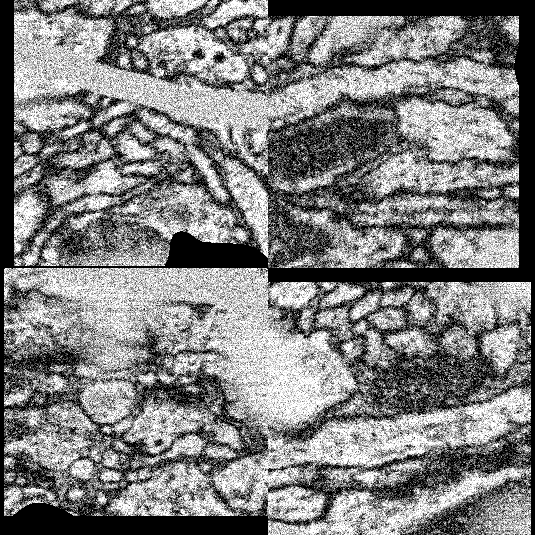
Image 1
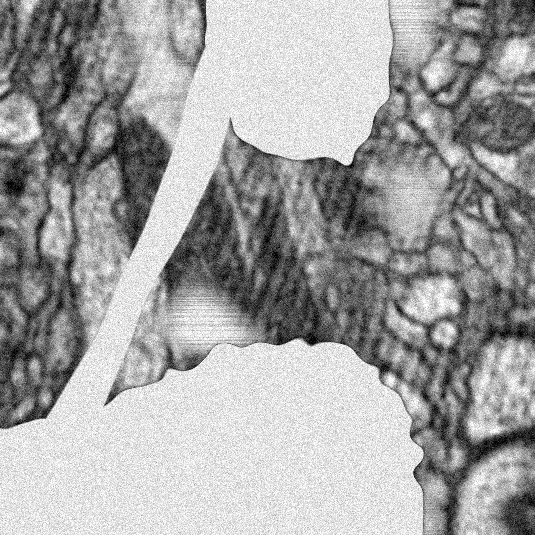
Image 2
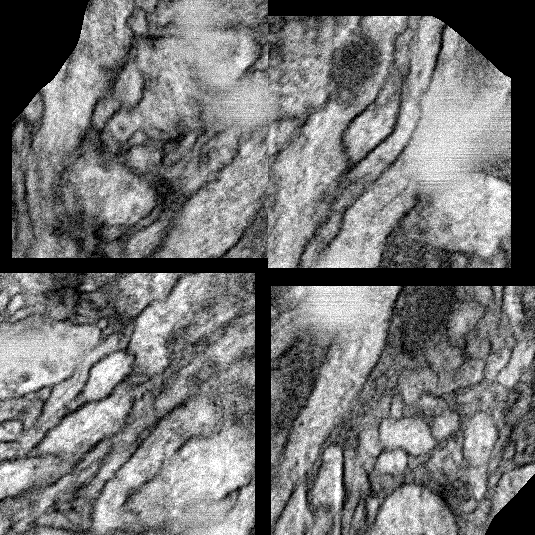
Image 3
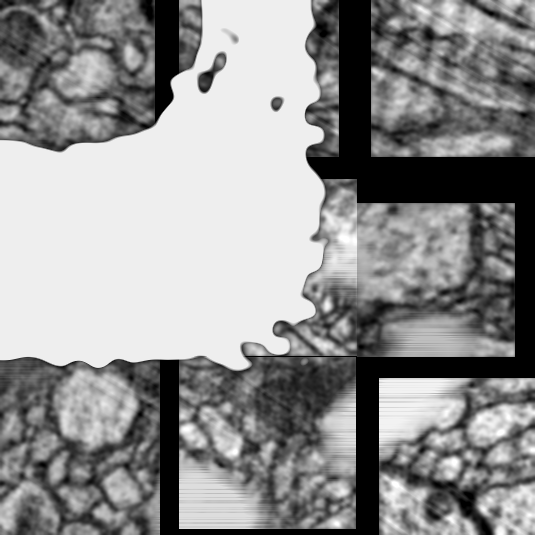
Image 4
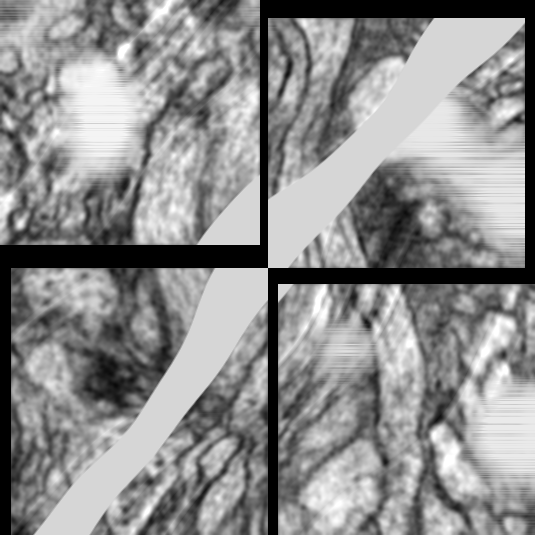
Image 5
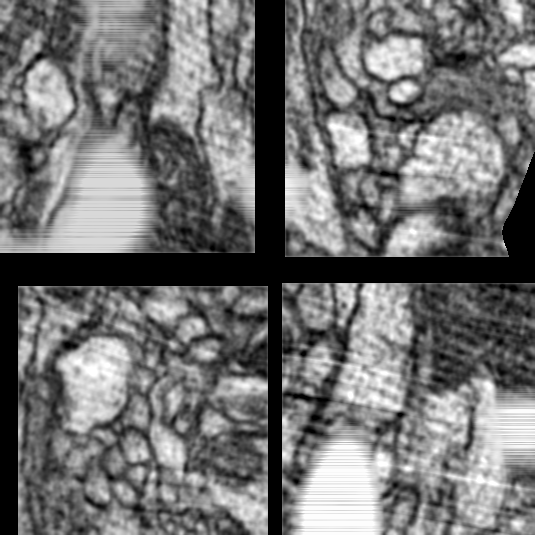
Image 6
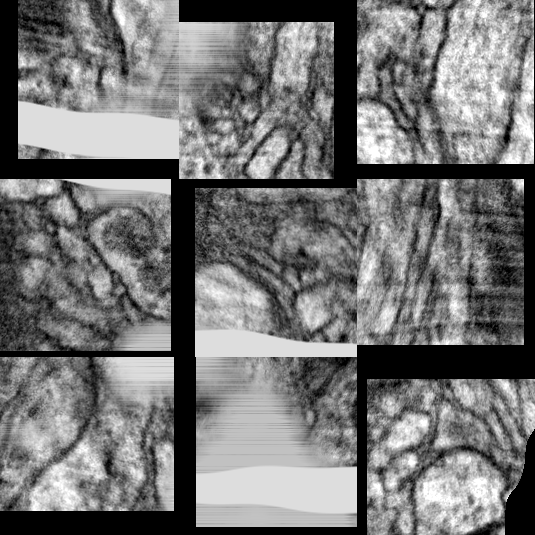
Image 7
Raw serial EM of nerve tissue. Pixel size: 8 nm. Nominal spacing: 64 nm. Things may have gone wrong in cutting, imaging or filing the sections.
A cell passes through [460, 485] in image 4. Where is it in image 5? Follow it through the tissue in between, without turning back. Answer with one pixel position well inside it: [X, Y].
[516, 503]

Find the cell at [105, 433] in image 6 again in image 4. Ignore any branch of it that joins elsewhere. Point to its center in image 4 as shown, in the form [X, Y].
[37, 416]

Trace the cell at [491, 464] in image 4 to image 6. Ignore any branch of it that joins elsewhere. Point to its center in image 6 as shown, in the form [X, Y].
[341, 90]

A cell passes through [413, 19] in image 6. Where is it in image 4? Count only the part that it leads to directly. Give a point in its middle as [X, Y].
[249, 460]

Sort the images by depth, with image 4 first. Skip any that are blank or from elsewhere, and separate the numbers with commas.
4, 7, 5, 3, 1, 2, 6

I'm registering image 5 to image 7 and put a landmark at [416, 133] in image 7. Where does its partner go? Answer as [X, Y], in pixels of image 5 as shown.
[134, 293]

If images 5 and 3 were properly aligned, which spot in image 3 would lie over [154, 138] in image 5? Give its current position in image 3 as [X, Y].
[250, 140]

